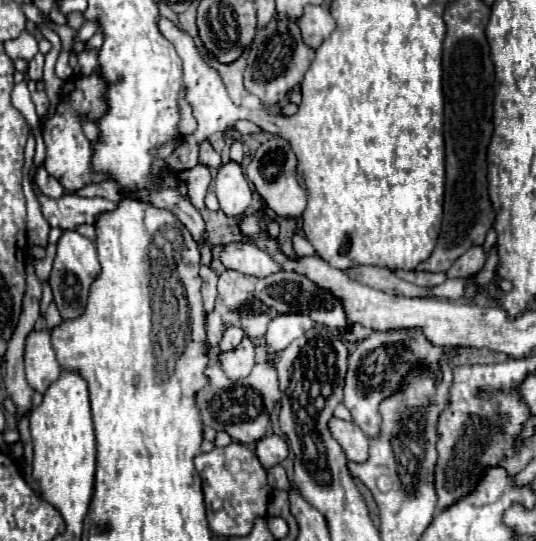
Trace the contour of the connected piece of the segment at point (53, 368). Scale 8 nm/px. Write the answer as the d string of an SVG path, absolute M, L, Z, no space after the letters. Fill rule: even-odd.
M32 331L28 335L24 365L26 365L26 379L30 387L38 393L46 393L50 383L54 383L60 377L62 369L56 361L48 331Z

